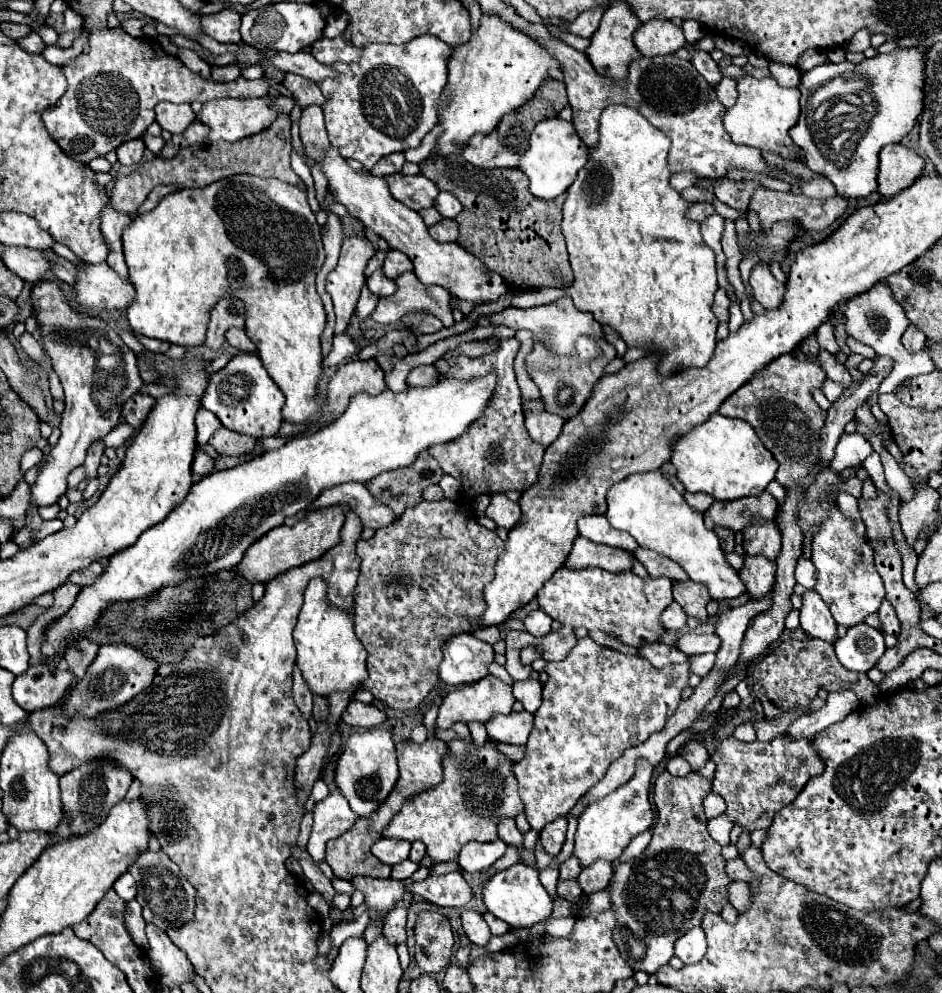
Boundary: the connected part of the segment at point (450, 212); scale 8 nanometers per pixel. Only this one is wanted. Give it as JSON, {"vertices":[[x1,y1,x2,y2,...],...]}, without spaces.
{"vertices":[[440,192,440,196,436,198,436,210,444,216,444,218,454,218,454,216,458,216,460,214,460,210,462,210,462,204,458,202,458,198,456,196,452,196,452,194,448,194,448,192]]}

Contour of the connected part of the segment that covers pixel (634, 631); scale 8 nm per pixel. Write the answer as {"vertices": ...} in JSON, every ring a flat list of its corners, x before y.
{"vertices":[[560,568,558,572,554,572,554,576,542,586,542,590,538,592,538,602,540,602,540,608,552,616,554,620,566,624,566,626,572,626,572,628,578,628,578,626,584,626,586,630,604,630,604,632,610,632,614,636,618,636,624,644,630,644,630,646,640,646,642,640,660,640,660,636,664,634,664,628,658,620,660,612,674,600,672,598,672,580,660,576,660,578,640,578,636,576,632,570,624,570,624,572,608,572,608,570,602,570,602,568,586,568,586,570,566,570,566,568]]}

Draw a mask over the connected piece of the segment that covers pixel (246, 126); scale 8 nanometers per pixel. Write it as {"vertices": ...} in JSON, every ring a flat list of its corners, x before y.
{"vertices":[[222,98,222,100,204,102,202,110,196,114,196,120,200,120,204,126,210,128,206,142,220,142,220,140,238,142,246,136,252,136,252,134,264,130,266,124,276,118,276,108,278,108,278,104,270,102,270,106,268,106,262,98,242,98,242,100]]}

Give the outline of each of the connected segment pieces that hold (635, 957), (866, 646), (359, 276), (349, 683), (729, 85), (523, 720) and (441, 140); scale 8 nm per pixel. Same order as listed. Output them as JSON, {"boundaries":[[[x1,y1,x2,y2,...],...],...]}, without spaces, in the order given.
{"boundaries":[[[691,771,684,778,676,778,670,772,662,772,654,782,654,804,658,810,658,822,652,828,652,840,640,860,632,864,616,864,612,876,612,902,620,926,616,930,616,944,620,954,634,970,642,970,646,974,654,974,660,966,668,964,674,956,674,942,684,932,694,926,700,926,704,912,720,912,724,902,728,902,728,876,724,872,726,860,720,854,722,846,708,834,706,830,706,814,702,806,702,798,710,792,710,780,706,780,699,772]],[[856,624,846,632,844,638,836,640,834,648,844,668,868,672,882,658,886,644,880,630,870,628,868,624]],[[348,238,342,242,338,266,326,278,326,292,332,296,336,312,336,334,348,328,356,310,360,288,366,282,364,268,374,256,374,248,366,238]],[[322,578,310,580,304,590,304,606,294,628,294,642,298,650,296,664,304,672,308,686,314,694,328,696,330,692,344,690,350,692,356,684,362,684,368,678,366,672,366,648,354,632,354,614,332,606,326,596,326,582]],[[722,78,718,84,716,84,716,96,718,96,718,102,724,106,724,108,730,108,734,102,736,102,736,82,730,80,730,78]],[[510,712,506,714,494,714,486,722,488,736,496,742,508,742,508,744,526,744,530,730,532,730,534,716,530,712]],[[482,14,478,30,472,32,472,38,466,44,458,44,452,50,452,56,448,60,448,84,442,92,442,102,438,106,438,118,440,126,444,128,438,136,438,142,432,150,434,156,450,156,450,154,462,154,464,148,470,142,474,134,490,134,496,130,504,114,516,112,520,106,524,106,540,88,540,84,550,76,548,72,552,68,560,68,560,62,550,56,550,52,530,34,514,28,510,22,502,20,496,14]]]}

